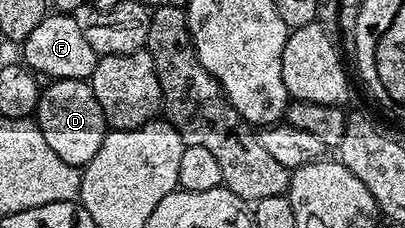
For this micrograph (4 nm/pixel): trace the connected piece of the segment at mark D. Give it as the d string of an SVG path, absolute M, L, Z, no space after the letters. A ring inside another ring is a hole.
M52 80L43 85L40 101L34 113L36 125L42 130L42 138L50 150L70 166L83 169L85 164L98 154L105 136L110 129L94 98L94 90L88 80Z

